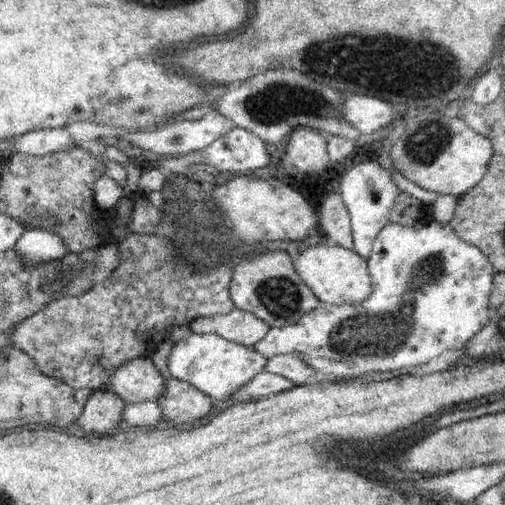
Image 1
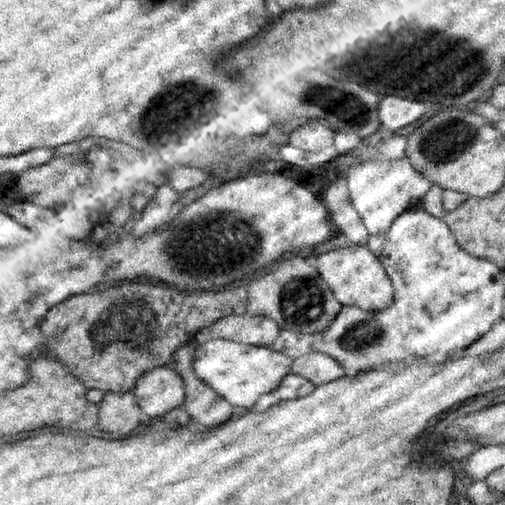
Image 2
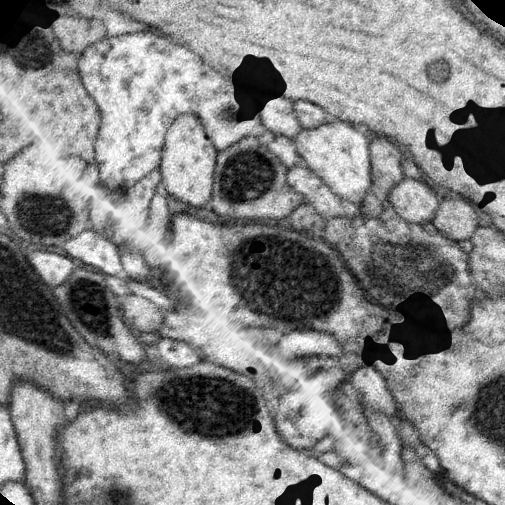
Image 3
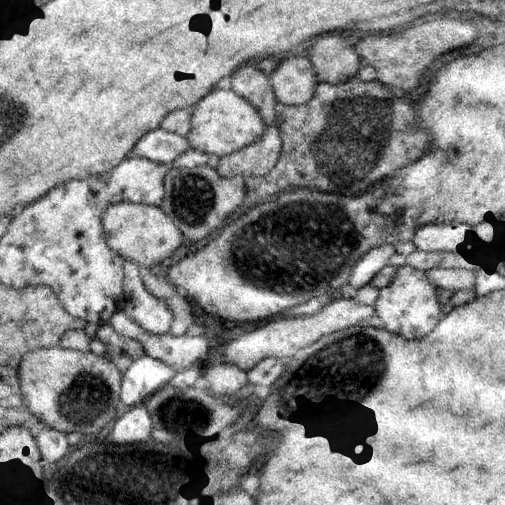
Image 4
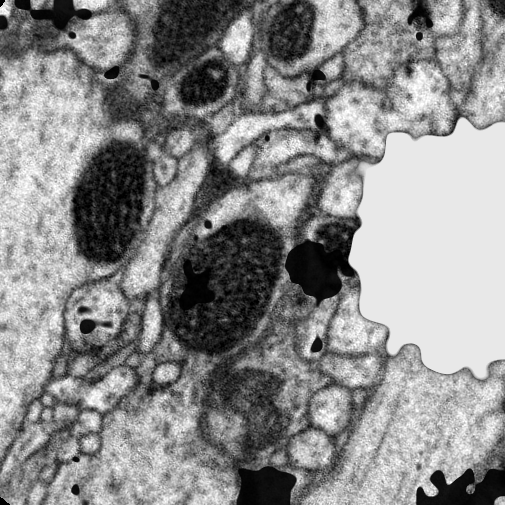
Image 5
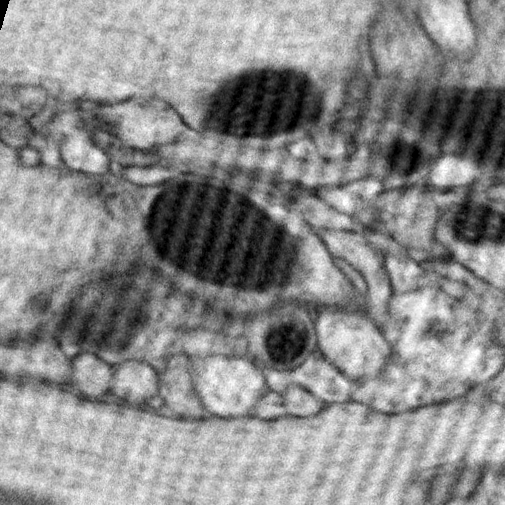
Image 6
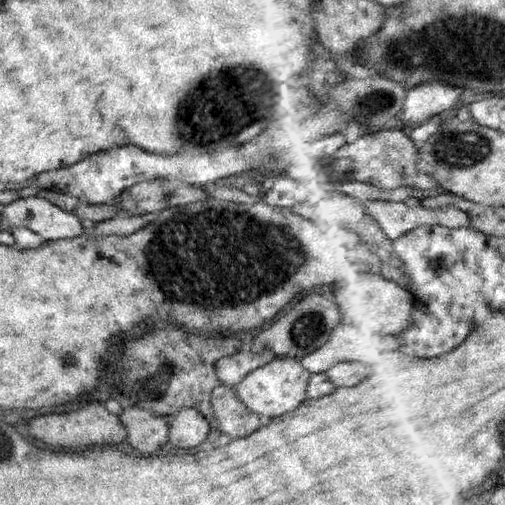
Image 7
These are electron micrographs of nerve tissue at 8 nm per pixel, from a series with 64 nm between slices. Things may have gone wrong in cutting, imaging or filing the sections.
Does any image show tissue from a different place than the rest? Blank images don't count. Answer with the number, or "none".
none

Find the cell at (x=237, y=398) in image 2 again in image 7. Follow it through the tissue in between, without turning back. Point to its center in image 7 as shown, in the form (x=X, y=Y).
(x=279, y=387)

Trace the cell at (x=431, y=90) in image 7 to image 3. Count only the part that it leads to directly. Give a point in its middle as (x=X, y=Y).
(x=56, y=269)

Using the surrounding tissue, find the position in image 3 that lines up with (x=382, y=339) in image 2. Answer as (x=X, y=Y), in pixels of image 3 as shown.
(x=214, y=98)

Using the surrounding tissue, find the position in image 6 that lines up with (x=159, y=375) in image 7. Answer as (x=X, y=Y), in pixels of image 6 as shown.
(x=127, y=327)

